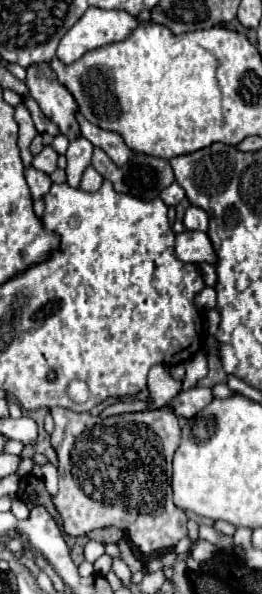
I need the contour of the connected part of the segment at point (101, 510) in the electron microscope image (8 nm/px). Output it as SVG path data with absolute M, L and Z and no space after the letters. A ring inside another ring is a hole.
M52 408L54 432L50 434L52 448L58 454L58 494L52 502L62 518L62 530L68 536L84 536L98 528L116 526L128 532L128 538L144 554L156 554L172 550L180 538L188 534L186 514L172 502L172 456L180 446L178 418L166 408L156 408L140 414L120 416L92 416L88 412L78 414L68 408Z

